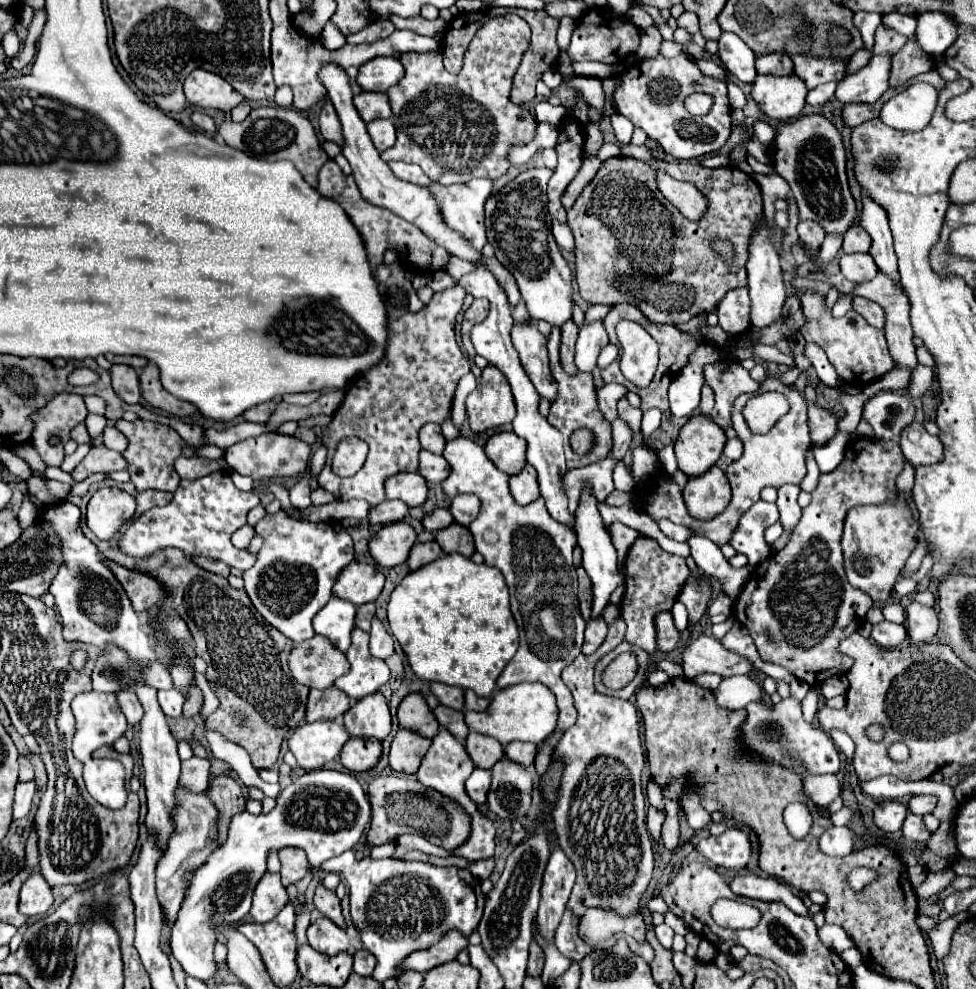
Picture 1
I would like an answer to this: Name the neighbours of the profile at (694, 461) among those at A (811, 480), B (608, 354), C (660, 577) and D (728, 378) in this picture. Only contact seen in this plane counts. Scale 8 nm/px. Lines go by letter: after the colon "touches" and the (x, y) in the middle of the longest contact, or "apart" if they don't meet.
A: apart
B: apart
C: apart
D: touches (716, 423)

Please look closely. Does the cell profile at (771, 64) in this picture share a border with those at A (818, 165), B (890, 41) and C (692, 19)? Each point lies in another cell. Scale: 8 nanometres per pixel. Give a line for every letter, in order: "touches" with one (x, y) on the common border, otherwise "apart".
A: apart
B: apart
C: apart

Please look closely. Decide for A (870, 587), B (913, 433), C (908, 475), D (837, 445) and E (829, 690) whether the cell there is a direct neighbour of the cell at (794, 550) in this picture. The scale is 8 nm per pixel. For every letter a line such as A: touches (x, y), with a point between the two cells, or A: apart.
A: touches (842, 548)
B: touches (901, 449)
C: touches (897, 476)
D: touches (840, 462)
E: touches (831, 677)

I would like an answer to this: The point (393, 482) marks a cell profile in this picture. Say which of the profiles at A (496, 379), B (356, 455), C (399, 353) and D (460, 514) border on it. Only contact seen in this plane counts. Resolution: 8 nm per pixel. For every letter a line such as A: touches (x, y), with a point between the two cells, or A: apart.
A: apart
B: apart
C: touches (395, 474)
D: apart

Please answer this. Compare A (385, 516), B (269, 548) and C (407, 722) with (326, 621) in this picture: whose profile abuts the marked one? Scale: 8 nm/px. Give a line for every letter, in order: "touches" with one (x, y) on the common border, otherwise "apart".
A: apart
B: touches (317, 613)
C: apart

